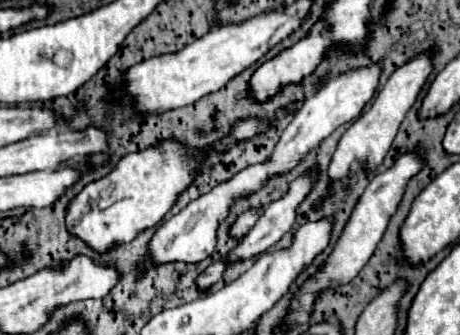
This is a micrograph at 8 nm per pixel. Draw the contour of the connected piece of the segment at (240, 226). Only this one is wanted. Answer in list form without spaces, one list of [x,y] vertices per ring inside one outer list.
[[[253,206],[253,208],[245,210],[243,214],[239,214],[237,220],[229,226],[229,236],[231,236],[233,240],[241,240],[243,236],[247,236],[247,232],[255,226],[255,222],[257,222],[259,216],[263,214],[263,210],[265,210],[263,206],[261,206],[261,208]]]

